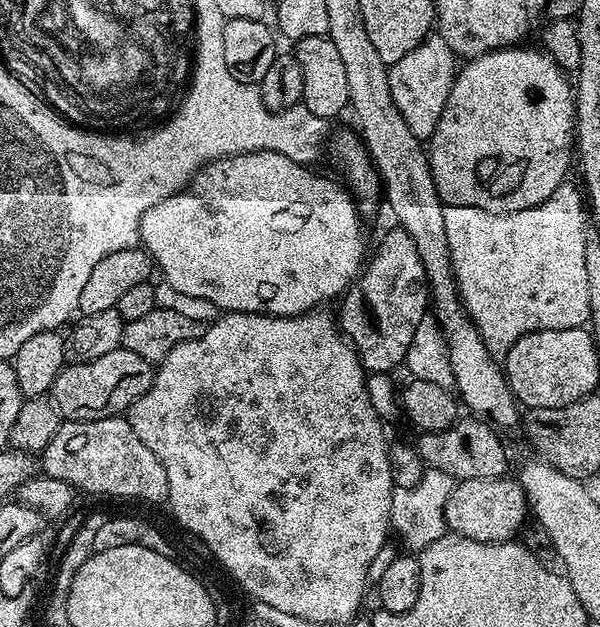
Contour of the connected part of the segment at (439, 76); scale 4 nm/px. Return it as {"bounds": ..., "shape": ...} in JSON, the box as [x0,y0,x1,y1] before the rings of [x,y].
{"bounds":[389,34,458,138],"shape":[[[439,34],[426,36],[416,52],[407,54],[399,58],[399,62],[389,65],[391,98],[395,98],[395,106],[399,106],[399,114],[403,114],[407,126],[411,126],[411,134],[419,138],[433,135],[435,126],[439,126],[439,118],[447,106],[453,77],[458,71],[458,57],[454,56],[451,46],[447,46],[447,42]]]}

